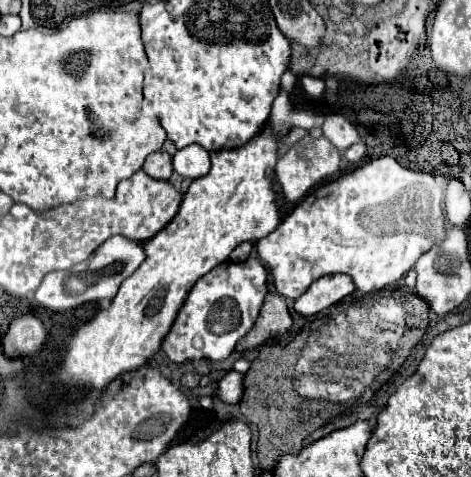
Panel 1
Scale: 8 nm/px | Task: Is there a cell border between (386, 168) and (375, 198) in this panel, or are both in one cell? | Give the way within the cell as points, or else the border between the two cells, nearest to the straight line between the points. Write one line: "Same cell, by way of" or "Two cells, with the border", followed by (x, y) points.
Same cell, by way of (379, 184)

